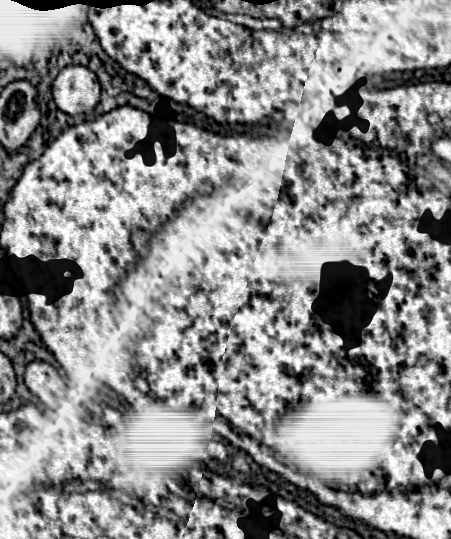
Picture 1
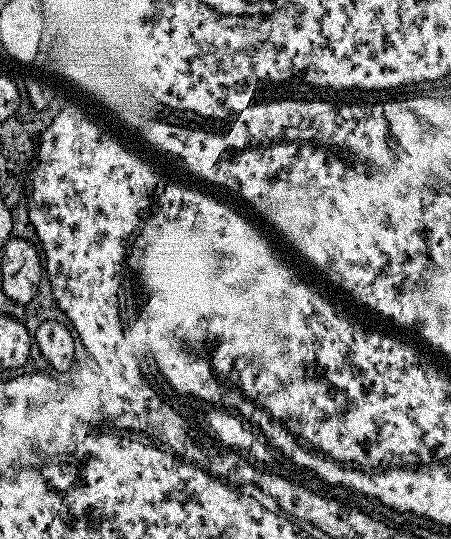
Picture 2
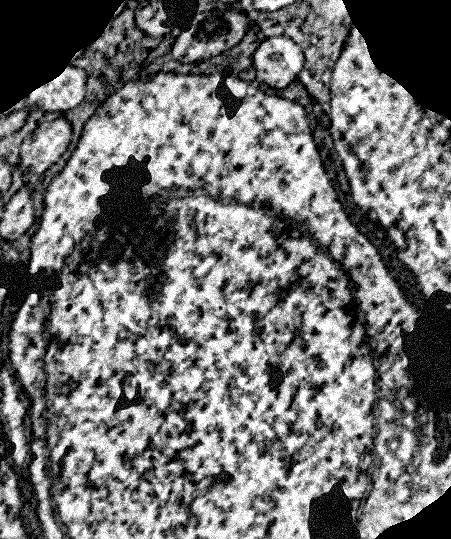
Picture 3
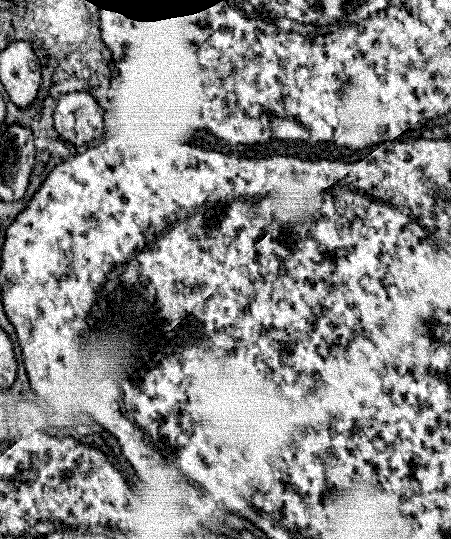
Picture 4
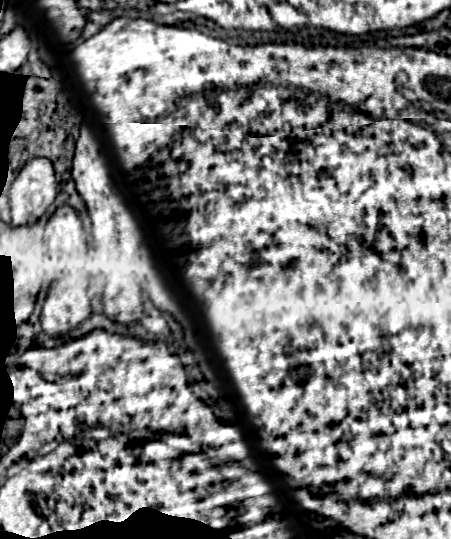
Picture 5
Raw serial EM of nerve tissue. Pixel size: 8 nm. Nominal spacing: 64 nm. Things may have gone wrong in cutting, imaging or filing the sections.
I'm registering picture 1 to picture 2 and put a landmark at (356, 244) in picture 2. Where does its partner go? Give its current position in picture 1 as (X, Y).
(360, 237)

